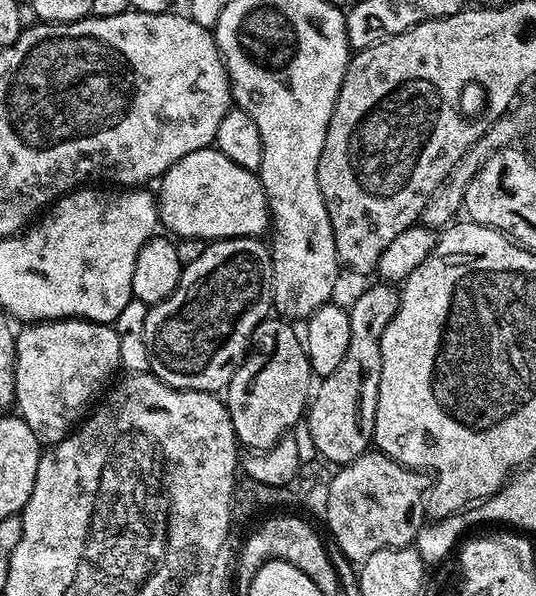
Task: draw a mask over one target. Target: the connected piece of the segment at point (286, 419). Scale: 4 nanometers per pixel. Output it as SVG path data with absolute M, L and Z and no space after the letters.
M279 316L264 318L262 324L254 328L250 353L226 388L226 405L237 443L241 447L249 446L252 452L271 451L306 414L314 375L301 335L292 326L295 325L291 321Z

